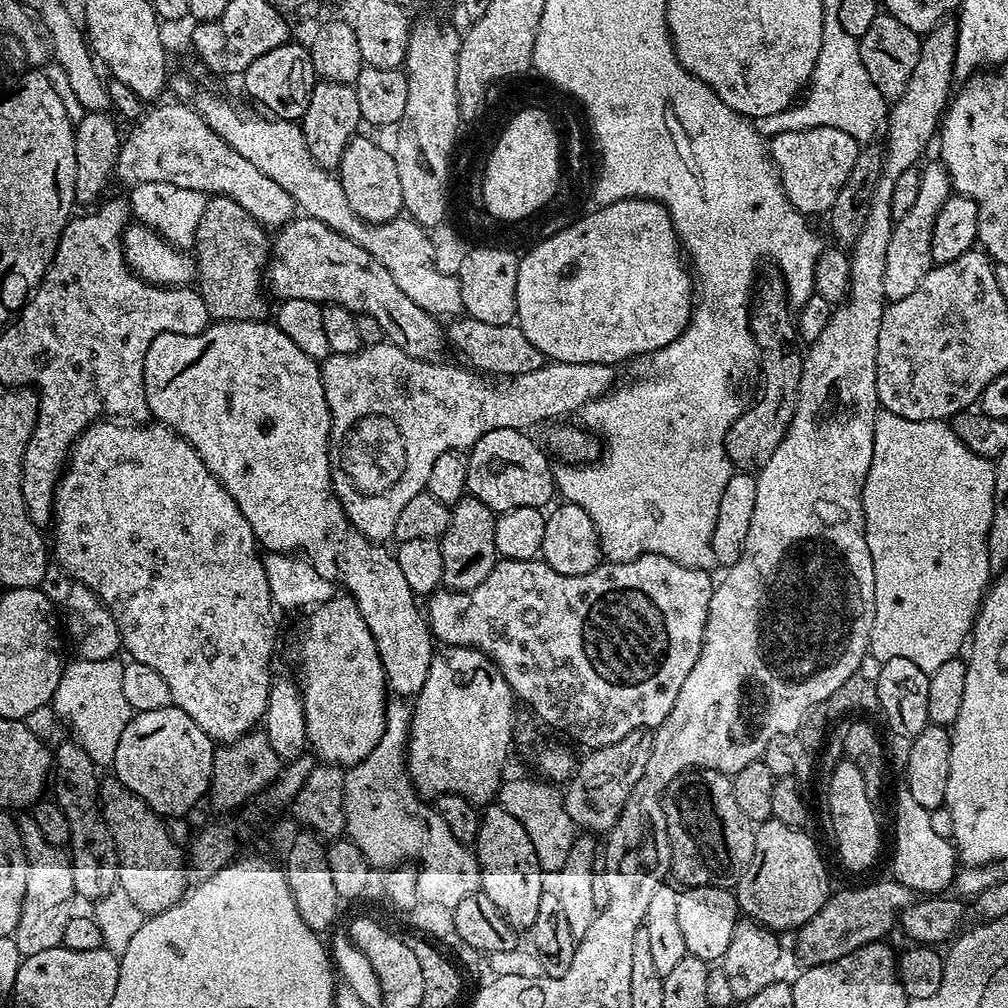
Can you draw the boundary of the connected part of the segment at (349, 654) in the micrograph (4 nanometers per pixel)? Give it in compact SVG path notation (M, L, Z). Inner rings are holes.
M333 595L324 604L317 604L307 613L304 633L300 636L300 701L306 718L308 748L325 764L351 766L362 762L384 733L390 692L384 679L384 667L376 649L374 638L366 626L366 618L358 610L351 596Z

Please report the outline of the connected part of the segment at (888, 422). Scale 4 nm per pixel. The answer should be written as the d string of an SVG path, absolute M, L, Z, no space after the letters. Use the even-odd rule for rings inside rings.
M881 411L876 418L876 437L874 438L874 454L870 462L870 470L868 477L864 483L864 537L866 538L866 546L870 550L870 558L874 564L874 606L876 613L874 614L874 626L872 627L872 643L870 645L871 659L876 659L876 662L883 662L890 658L910 658L910 662L914 662L914 666L918 666L924 672L932 673L938 670L938 666L942 666L942 662L950 662L957 659L961 655L960 647L965 647L966 641L969 639L972 631L973 623L976 619L976 614L980 608L980 601L983 600L986 589L990 584L990 565L988 562L988 531L992 525L994 518L994 478L996 477L995 463L987 456L979 456L974 454L966 445L960 441L960 433L955 427L947 428L949 425L942 420L907 420L893 412Z

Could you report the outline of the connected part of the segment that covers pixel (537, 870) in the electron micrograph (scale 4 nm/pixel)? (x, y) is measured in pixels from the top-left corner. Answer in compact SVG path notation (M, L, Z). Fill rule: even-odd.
M499 806L485 807L474 851L480 867L480 891L498 906L512 928L531 930L534 918L538 918L538 902L542 902L546 890L546 873L538 862L538 854L534 854L534 842L530 842L530 834L526 834L522 822L518 822L510 810Z

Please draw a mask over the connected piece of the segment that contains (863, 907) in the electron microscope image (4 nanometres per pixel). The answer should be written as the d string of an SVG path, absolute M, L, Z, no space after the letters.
M894 878L876 880L873 884L864 884L861 888L844 888L841 892L833 891L828 901L795 933L796 956L801 965L825 964L834 962L863 944L880 942L891 928L897 927L900 912L910 906L914 893L906 886L902 886Z

